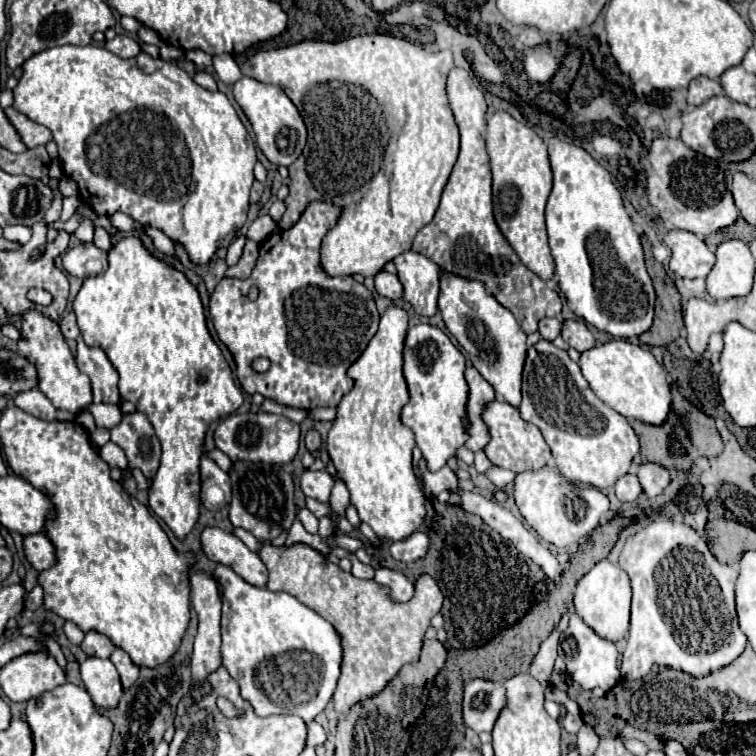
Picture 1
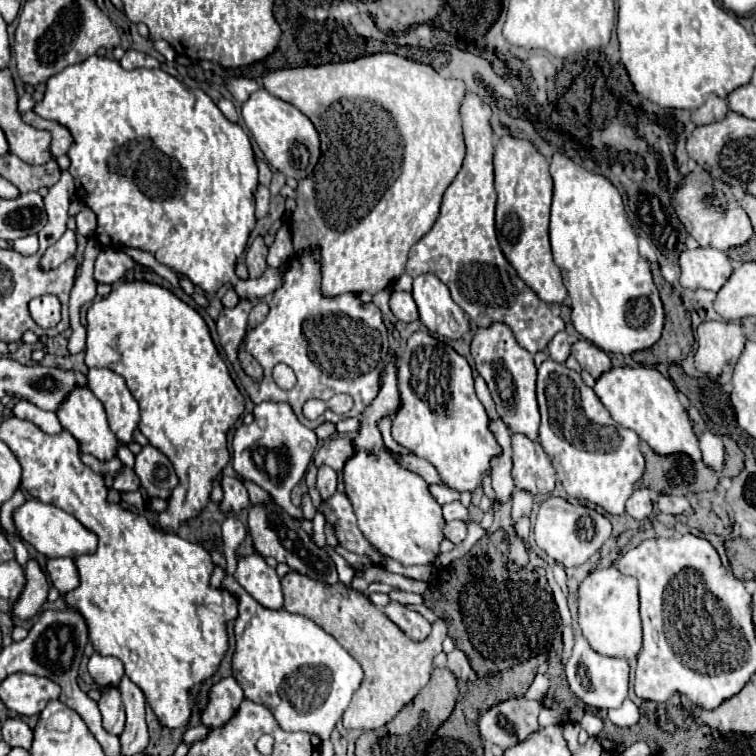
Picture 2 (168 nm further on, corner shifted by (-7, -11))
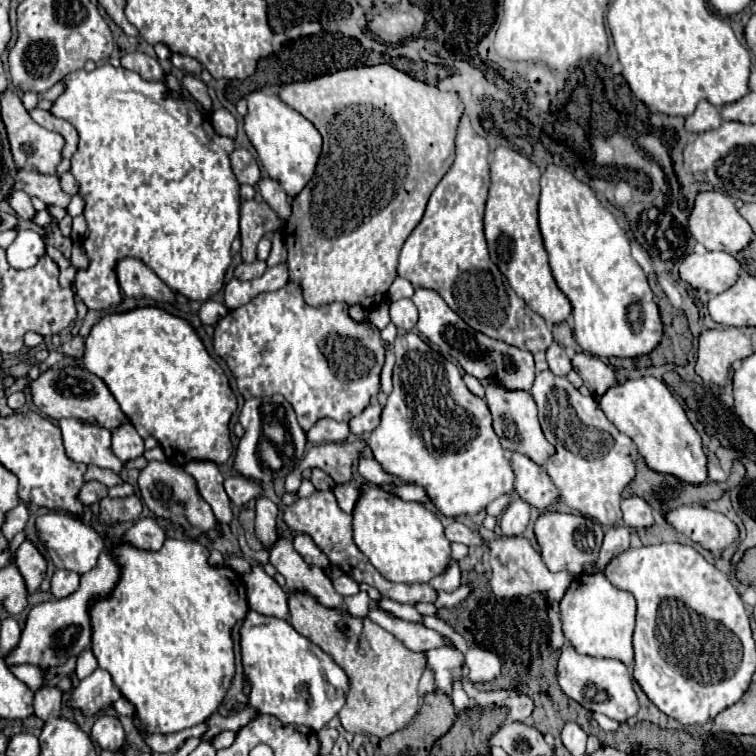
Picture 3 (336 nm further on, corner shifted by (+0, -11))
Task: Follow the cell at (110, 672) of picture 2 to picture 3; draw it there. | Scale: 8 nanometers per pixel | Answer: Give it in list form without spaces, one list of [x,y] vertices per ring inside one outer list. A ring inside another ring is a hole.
[[[96,669],[70,693],[68,707],[78,709],[82,715],[90,717],[104,711],[106,707],[112,707],[118,697],[120,695],[112,683],[110,673],[104,669]]]

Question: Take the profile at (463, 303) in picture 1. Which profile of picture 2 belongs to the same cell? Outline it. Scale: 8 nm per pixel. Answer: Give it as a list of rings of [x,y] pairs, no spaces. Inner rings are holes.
[[[491,323],[491,327],[477,327],[471,331],[471,357],[493,395],[497,413],[509,425],[509,431],[537,439],[539,409],[535,399],[537,367],[533,363],[533,355],[519,347],[515,335],[511,335],[511,329],[505,323]]]

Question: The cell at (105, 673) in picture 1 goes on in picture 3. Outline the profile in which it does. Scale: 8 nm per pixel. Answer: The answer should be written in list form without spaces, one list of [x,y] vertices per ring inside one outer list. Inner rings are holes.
[[[104,715],[98,717],[92,727],[92,739],[102,747],[110,751],[122,751],[124,745],[124,729],[116,717]]]

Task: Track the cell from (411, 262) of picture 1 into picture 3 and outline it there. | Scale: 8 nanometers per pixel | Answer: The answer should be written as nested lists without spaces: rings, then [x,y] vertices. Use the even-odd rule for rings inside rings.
[[[416,289],[412,301],[414,301],[414,305],[416,305],[418,313],[420,313],[416,329],[430,343],[438,345],[442,353],[448,353],[450,357],[454,357],[468,375],[482,381],[482,385],[488,385],[494,379],[500,387],[508,387],[508,391],[530,391],[530,387],[534,383],[534,359],[532,359],[530,351],[522,351],[518,347],[512,347],[512,345],[508,345],[504,341],[492,339],[492,337],[468,327],[446,305],[446,301],[436,291]],[[458,325],[460,325],[460,331],[458,331]]]

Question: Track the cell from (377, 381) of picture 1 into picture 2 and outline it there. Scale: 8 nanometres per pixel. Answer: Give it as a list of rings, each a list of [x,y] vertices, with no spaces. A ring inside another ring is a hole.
[[[389,355],[381,371],[379,395],[361,413],[359,431],[351,439],[353,455],[343,467],[343,483],[355,509],[357,525],[371,545],[403,565],[431,565],[437,561],[439,545],[445,539],[441,507],[429,493],[429,485],[423,477],[399,467],[399,459],[395,459],[395,453],[385,447],[377,427],[383,417],[395,417],[395,411],[399,411],[397,365],[399,355]]]

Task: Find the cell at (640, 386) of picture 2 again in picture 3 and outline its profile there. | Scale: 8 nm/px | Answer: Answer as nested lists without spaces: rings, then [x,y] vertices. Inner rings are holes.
[[[642,377],[636,381],[618,383],[608,389],[598,403],[616,429],[636,443],[638,453],[652,471],[676,475],[678,479],[684,479],[684,483],[700,485],[708,481],[708,457],[704,453],[702,439],[688,421],[682,405],[662,381],[656,377]]]

